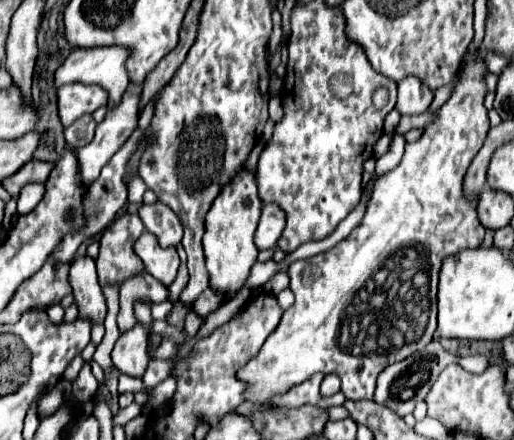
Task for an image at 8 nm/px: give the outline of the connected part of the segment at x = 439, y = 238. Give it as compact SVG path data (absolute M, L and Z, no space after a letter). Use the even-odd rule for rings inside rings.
M467 52L465 68L453 96L441 106L437 120L425 126L423 136L417 142L405 144L405 154L399 166L377 178L361 224L331 250L297 260L289 266L289 288L295 294L295 304L283 314L281 324L265 340L257 358L245 364L237 374L249 384L245 396L249 402L269 402L273 394L281 394L317 372L339 376L345 398L371 400L379 372L383 372L389 364L405 360L431 342L437 328L435 294L443 258L467 248L479 248L485 238L485 228L477 218L477 198L469 200L463 192L467 168L481 150L489 132L489 116L483 106L483 98L487 94L483 82L485 72L483 58L475 60L473 52ZM403 244L419 244L421 250L429 254L429 324L425 334L413 344L405 344L389 354L363 354L361 346L355 346L357 332L353 332L355 328L349 308L357 292Z

